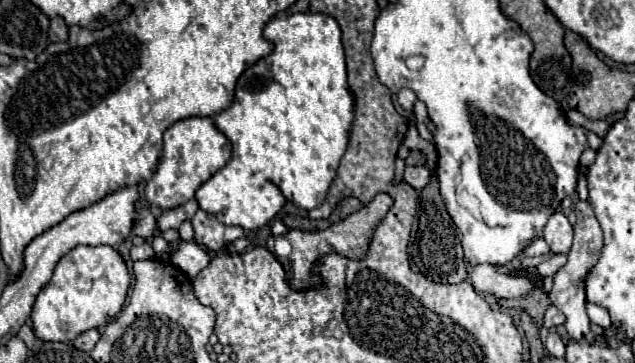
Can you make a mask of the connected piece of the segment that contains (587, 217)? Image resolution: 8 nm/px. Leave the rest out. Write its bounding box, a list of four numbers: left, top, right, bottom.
[549,201,603,341]

